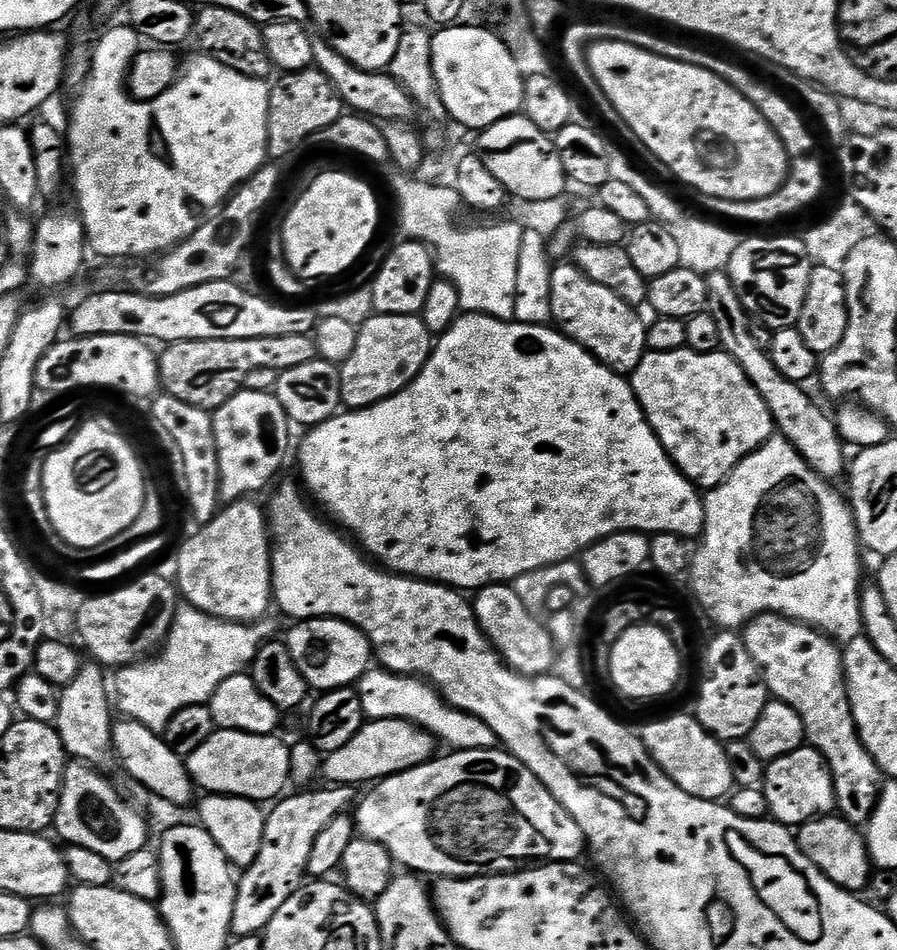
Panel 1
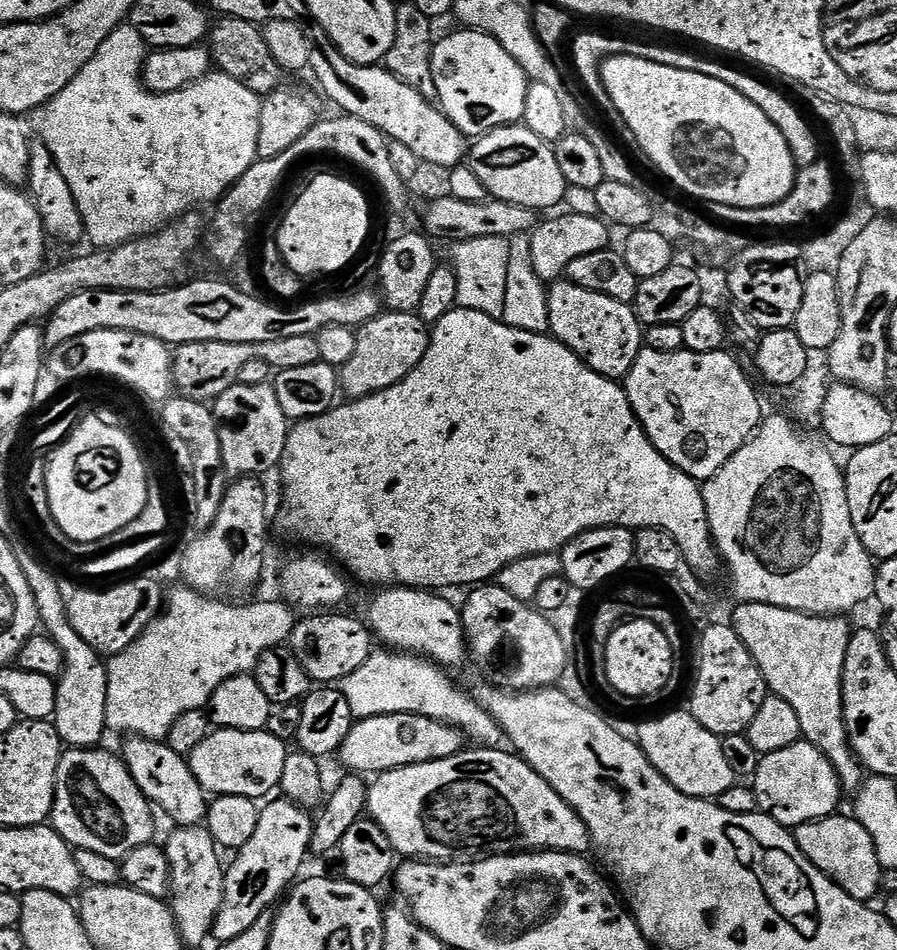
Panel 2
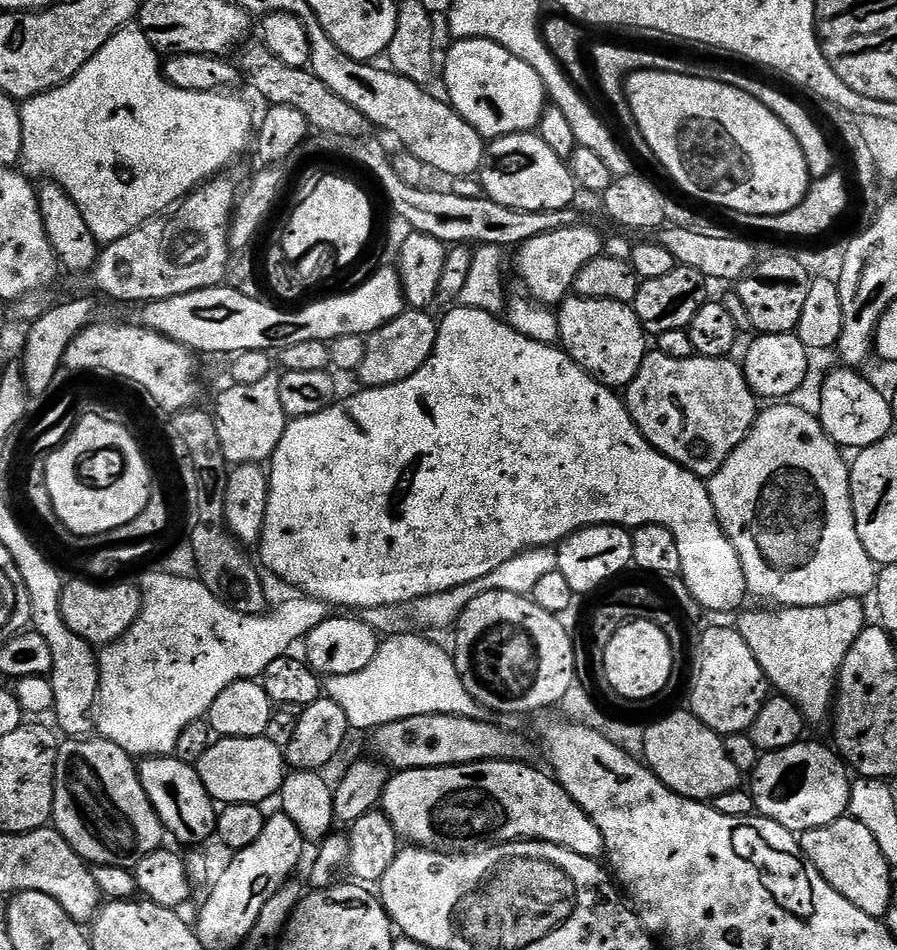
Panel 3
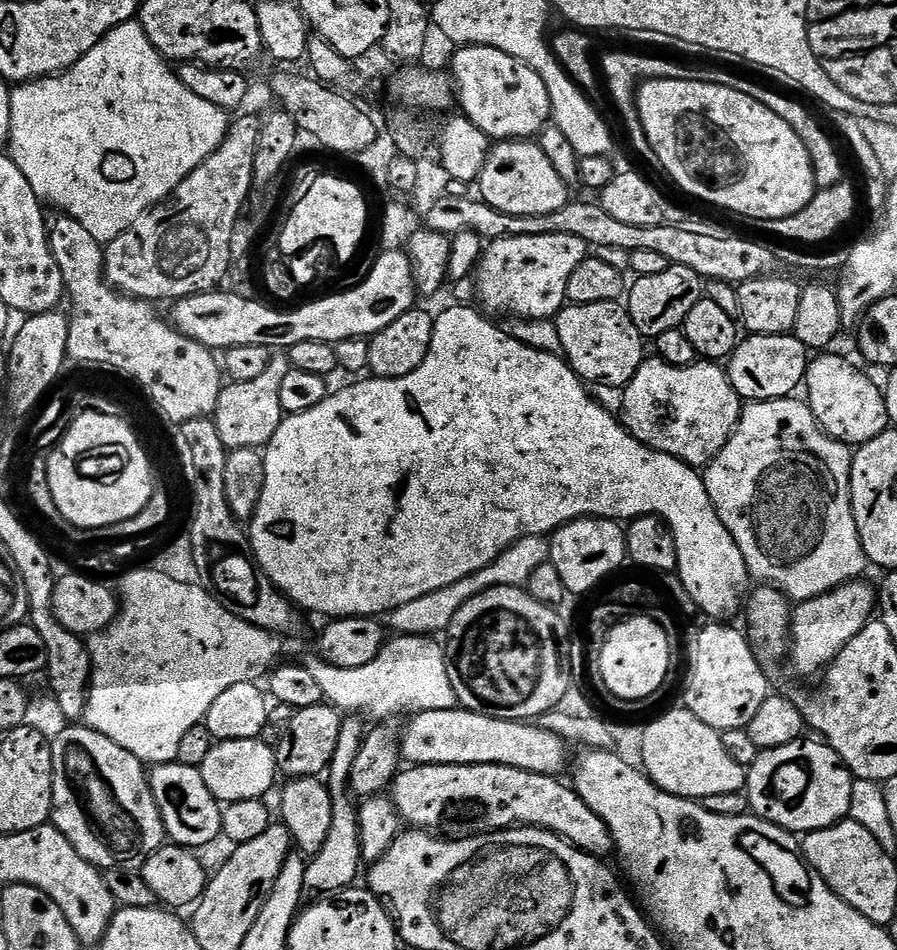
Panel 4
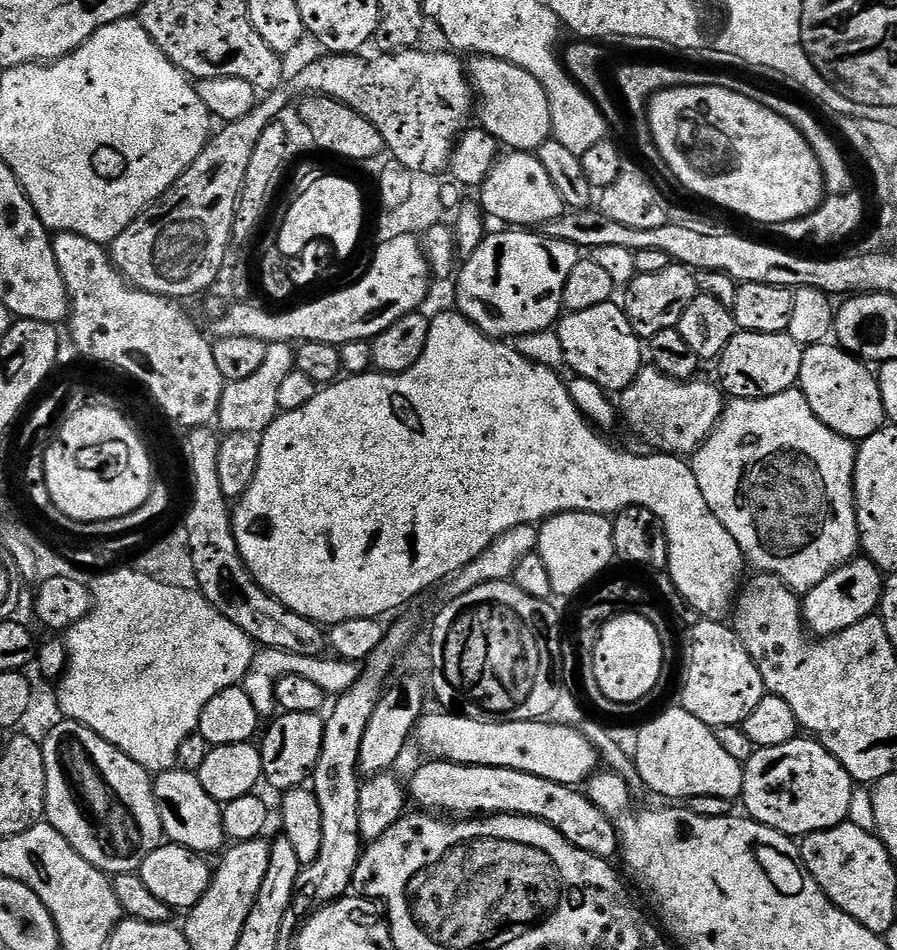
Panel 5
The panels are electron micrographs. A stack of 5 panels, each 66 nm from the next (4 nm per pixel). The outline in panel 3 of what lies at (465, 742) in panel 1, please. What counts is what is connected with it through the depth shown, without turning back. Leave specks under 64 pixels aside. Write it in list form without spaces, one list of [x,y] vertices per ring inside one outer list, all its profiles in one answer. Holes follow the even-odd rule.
[[[405,634],[402,636],[389,636],[381,643],[379,650],[374,654],[374,662],[370,662],[370,666],[366,666],[366,670],[358,670],[358,674],[342,674],[341,676],[329,676],[323,681],[322,688],[326,693],[327,699],[338,702],[338,706],[342,706],[342,710],[346,714],[348,719],[349,729],[355,730],[356,728],[360,732],[369,730],[375,730],[381,728],[384,724],[390,722],[398,722],[402,718],[414,718],[415,716],[465,716],[471,720],[479,720],[482,716],[482,709],[480,703],[474,698],[470,698],[470,694],[464,686],[462,686],[462,680],[456,670],[456,664],[453,663],[449,649],[446,647],[439,648],[432,640],[427,640],[427,635],[424,634]]]

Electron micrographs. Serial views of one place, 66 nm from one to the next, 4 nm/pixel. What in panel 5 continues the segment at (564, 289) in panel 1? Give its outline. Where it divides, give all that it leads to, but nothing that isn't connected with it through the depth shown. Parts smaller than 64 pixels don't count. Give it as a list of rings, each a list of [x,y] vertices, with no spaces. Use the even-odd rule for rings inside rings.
[[[616,302],[567,313],[559,321],[558,333],[564,364],[572,367],[579,379],[594,382],[609,394],[619,394],[628,388],[646,360],[645,349],[644,352],[640,349],[641,337],[637,336],[634,326],[630,326],[623,307]]]

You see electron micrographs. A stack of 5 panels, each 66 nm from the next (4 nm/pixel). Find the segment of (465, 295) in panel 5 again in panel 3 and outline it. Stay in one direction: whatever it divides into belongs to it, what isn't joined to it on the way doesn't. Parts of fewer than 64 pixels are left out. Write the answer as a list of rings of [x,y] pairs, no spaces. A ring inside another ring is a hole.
[[[577,222],[550,230],[546,234],[538,234],[515,249],[516,272],[524,279],[527,295],[547,306],[559,305],[572,292],[574,278],[578,278],[578,270],[586,266],[594,258],[598,258],[604,251],[605,237],[600,236],[596,228],[588,224]]]

